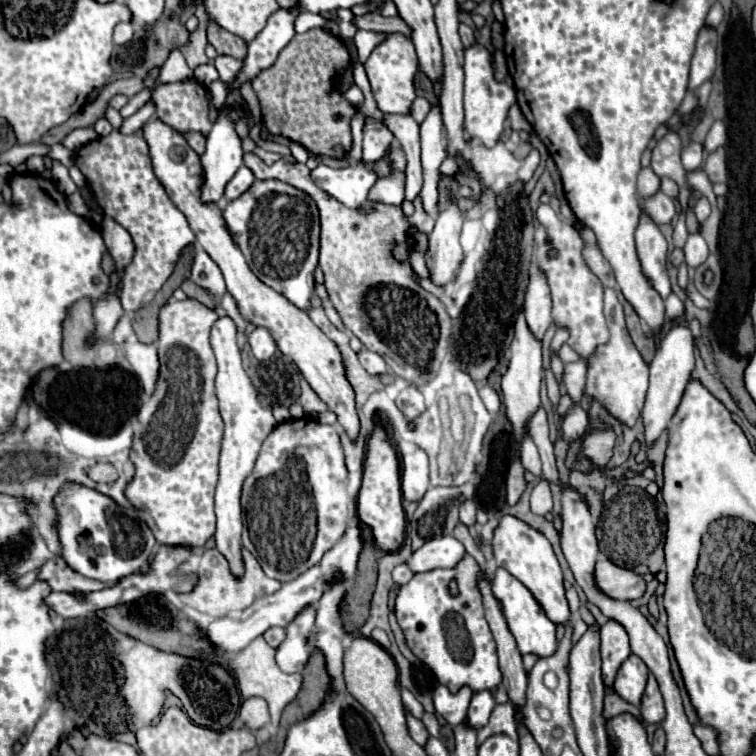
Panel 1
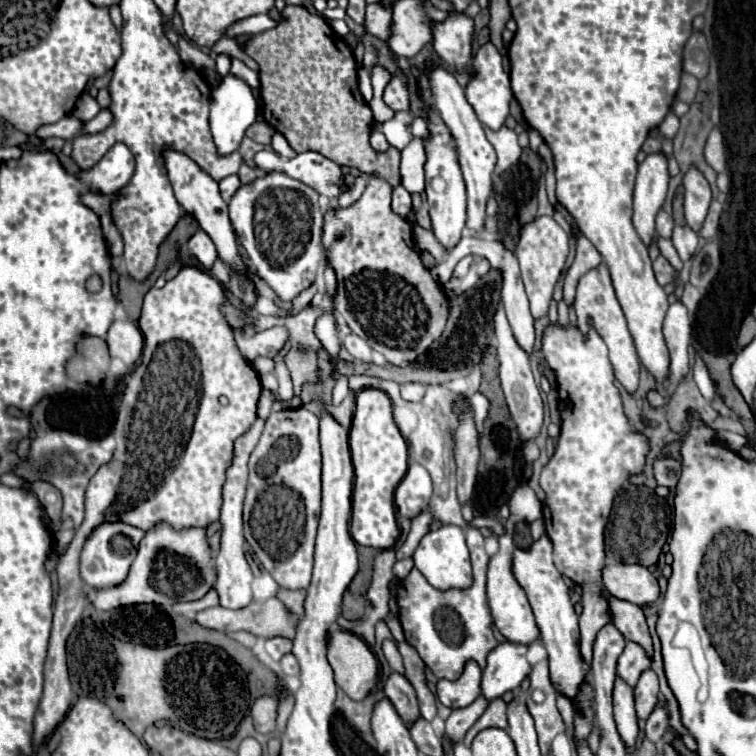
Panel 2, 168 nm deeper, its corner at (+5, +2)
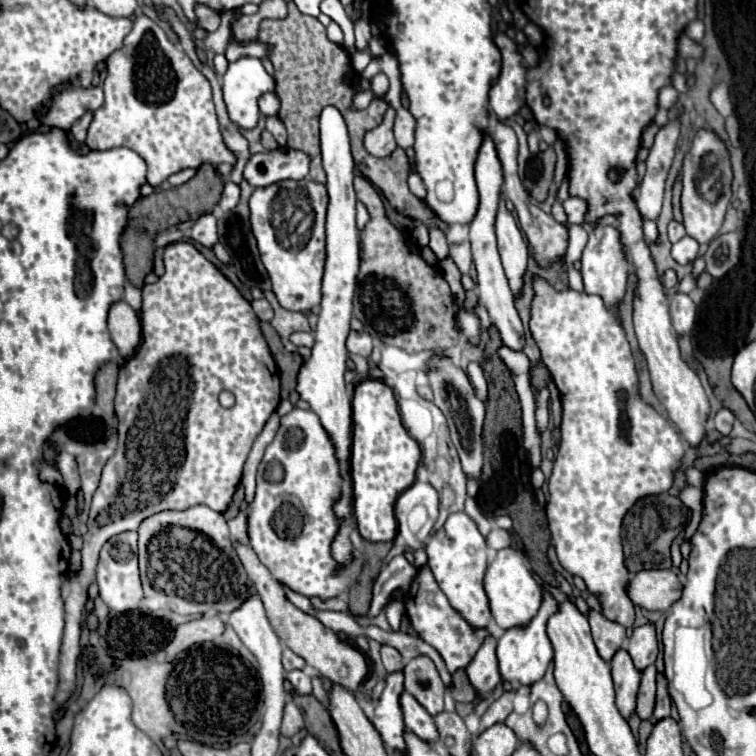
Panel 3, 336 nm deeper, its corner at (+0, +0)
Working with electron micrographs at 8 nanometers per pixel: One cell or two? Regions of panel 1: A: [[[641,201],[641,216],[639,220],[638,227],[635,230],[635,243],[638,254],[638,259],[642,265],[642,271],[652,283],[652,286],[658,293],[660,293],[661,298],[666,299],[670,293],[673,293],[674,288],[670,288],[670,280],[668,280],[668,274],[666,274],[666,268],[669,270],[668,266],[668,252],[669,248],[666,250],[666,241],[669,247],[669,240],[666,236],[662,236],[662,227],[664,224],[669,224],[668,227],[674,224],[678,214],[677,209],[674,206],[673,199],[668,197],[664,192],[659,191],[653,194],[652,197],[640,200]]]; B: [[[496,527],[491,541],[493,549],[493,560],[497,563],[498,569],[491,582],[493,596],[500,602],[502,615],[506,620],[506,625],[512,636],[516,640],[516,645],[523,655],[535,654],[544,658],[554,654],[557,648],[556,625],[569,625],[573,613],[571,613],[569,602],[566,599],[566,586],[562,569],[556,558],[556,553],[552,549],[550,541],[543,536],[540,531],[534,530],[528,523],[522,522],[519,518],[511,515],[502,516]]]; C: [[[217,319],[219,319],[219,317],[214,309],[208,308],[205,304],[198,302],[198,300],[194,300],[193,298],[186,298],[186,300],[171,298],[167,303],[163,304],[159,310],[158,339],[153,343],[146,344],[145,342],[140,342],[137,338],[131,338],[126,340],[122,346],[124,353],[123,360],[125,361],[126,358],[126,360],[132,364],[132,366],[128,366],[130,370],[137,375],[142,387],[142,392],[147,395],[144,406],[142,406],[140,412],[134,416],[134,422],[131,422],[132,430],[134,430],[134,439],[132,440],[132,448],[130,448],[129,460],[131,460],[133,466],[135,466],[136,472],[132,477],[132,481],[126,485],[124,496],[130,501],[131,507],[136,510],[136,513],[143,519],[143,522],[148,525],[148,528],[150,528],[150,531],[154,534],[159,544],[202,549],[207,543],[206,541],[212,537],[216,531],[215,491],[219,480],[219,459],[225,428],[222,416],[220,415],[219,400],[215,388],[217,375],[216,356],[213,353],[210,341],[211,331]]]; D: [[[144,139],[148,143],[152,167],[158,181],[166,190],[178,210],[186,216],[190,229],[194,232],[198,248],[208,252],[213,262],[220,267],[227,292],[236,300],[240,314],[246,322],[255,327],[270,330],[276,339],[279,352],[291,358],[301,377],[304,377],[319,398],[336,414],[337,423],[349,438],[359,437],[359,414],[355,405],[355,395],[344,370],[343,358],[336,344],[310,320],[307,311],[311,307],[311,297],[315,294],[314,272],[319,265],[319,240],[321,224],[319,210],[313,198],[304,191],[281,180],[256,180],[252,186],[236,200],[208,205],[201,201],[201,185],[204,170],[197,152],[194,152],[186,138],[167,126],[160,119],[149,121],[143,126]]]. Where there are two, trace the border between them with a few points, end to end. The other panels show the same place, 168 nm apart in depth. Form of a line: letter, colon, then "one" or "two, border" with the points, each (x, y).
A: two, border (641, 209), (651, 219), (662, 226)
B: two, border (498, 567), (503, 567), (515, 577), (529, 591), (543, 613), (556, 624)
C: two, border (154, 342), (159, 362), (158, 376), (155, 380), (154, 389), (147, 396)
D: two, border (223, 206), (224, 225), (245, 257), (249, 268), (262, 281), (306, 311)

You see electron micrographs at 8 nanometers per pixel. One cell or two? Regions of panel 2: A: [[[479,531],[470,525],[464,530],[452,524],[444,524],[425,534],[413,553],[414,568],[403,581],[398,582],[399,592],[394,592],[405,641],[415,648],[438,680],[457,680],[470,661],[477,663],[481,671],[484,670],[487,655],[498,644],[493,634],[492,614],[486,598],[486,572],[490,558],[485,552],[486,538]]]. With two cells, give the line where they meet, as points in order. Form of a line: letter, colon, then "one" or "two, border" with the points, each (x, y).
A: two, border (465, 530), (472, 575), (472, 581), (467, 587), (438, 589), (414, 566)

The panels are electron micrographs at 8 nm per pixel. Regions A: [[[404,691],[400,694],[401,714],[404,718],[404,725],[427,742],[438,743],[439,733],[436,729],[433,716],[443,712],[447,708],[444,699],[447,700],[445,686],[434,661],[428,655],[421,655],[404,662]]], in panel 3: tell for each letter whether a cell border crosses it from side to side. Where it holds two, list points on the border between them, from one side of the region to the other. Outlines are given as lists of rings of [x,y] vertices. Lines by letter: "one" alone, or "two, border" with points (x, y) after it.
A: two, border (404, 689), (418, 702), (432, 716)

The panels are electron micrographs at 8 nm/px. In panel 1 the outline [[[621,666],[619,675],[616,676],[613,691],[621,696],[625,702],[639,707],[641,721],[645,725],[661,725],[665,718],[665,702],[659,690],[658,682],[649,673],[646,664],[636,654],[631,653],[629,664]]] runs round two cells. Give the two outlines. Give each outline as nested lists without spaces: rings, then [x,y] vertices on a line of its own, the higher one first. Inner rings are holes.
[[[631,653],[629,664],[632,662],[632,668],[626,668],[628,665],[621,666],[619,675],[616,676],[613,691],[621,696],[625,702],[640,707],[641,698],[645,692],[649,670],[636,654]]]
[[[649,673],[639,709],[641,721],[645,725],[658,724],[660,726],[665,718],[665,702],[659,690],[658,682],[651,673]]]

